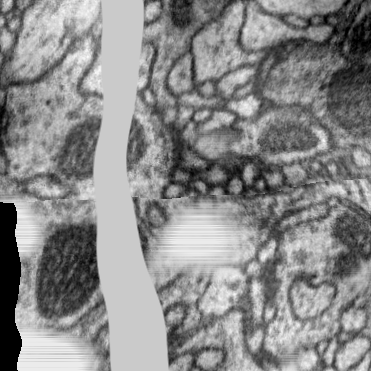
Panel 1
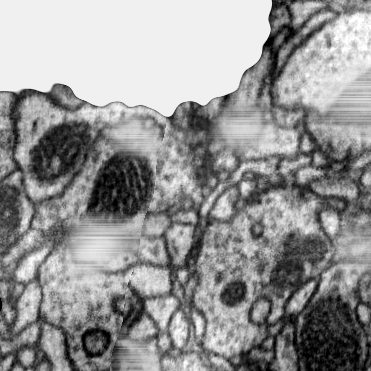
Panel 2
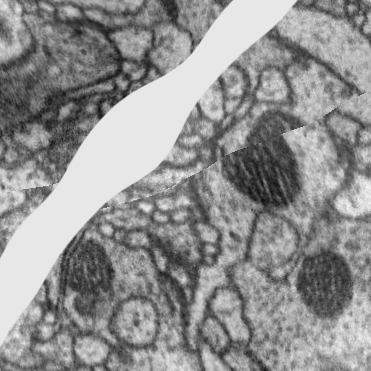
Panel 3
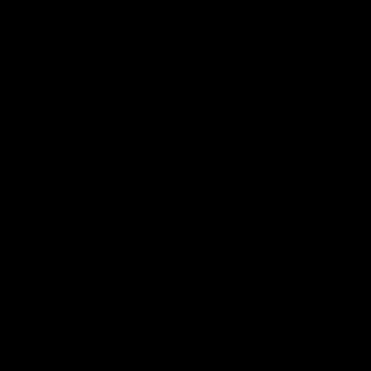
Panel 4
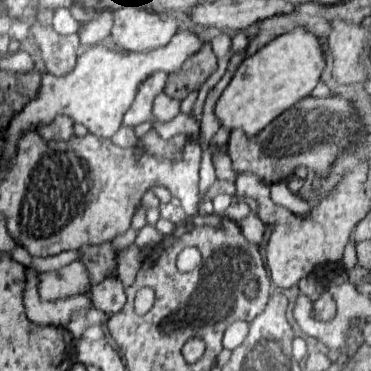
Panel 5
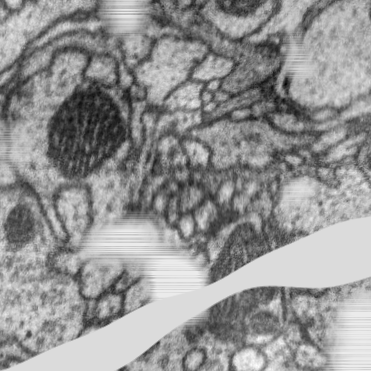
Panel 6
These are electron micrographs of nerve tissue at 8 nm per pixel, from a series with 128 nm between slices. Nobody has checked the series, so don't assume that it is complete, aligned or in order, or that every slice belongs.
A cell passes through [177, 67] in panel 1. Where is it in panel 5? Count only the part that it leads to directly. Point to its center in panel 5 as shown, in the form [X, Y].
[59, 53]

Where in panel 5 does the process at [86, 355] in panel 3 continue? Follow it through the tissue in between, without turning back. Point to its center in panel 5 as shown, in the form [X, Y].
[235, 335]

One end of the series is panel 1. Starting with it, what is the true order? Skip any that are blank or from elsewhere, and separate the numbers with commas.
1, 3, 6, 5, 2

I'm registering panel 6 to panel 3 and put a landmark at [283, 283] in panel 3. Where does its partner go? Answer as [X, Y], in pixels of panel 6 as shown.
[58, 244]

